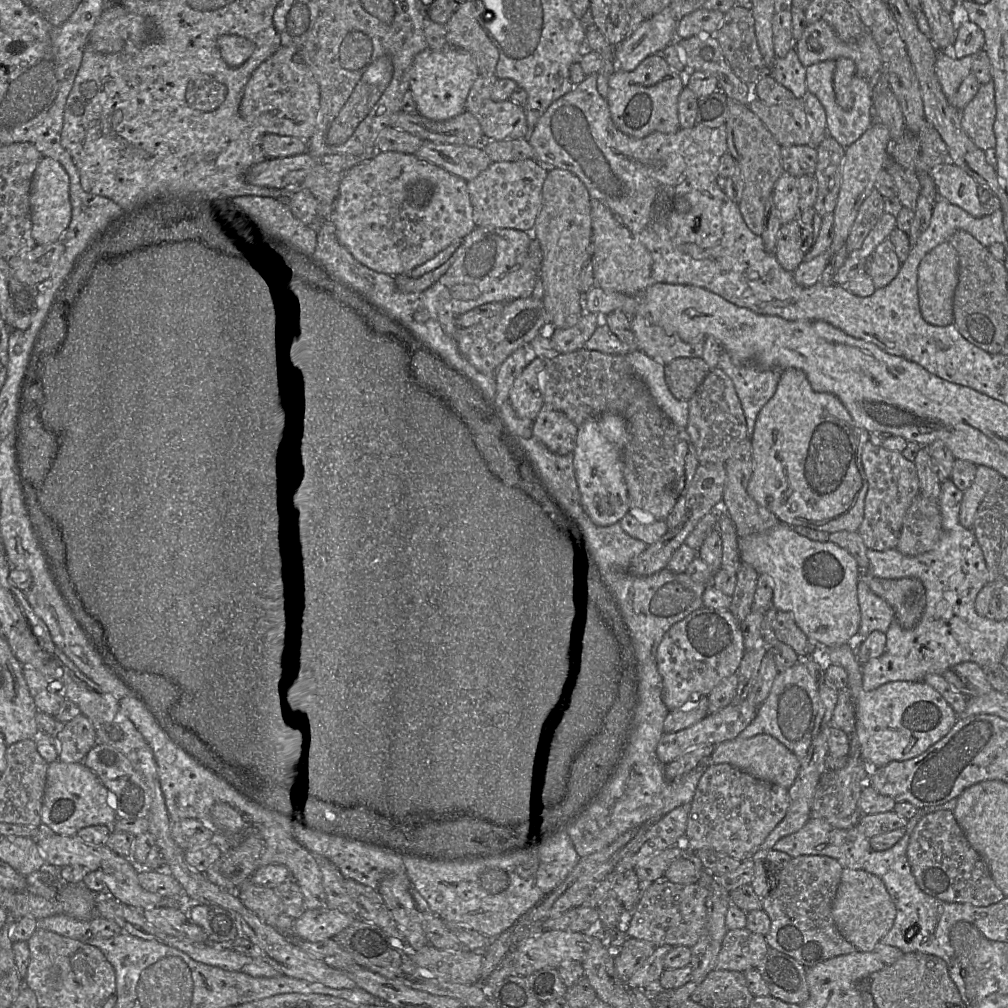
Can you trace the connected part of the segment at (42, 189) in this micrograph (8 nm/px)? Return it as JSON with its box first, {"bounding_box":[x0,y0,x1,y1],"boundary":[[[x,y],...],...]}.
{"bounding_box":[29,157,71,244],"boundary":[[[49,157],[41,158],[33,173],[29,196],[32,236],[37,244],[60,240],[68,228],[71,221],[69,184],[69,176],[58,161]]]}

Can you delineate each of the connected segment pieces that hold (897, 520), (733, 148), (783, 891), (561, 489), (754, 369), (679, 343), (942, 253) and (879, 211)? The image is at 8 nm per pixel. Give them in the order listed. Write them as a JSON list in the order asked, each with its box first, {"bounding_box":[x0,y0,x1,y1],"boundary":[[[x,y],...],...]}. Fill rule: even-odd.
[{"bounding_box":[858,439,920,551],"boundary":[[[870,439],[864,445],[861,461],[868,480],[864,518],[858,529],[865,546],[876,551],[895,549],[905,514],[914,498],[920,493],[919,478],[913,461],[900,452],[876,446]]]},{"bounding_box":[726,99,784,235],"boundary":[[[727,99],[729,114],[726,125],[727,149],[738,164],[744,190],[738,203],[741,215],[748,228],[756,235],[763,232],[765,204],[772,196],[774,186],[784,172],[781,161],[781,146],[765,127],[760,118],[747,105]]]},{"bounding_box":[761,855,857,968],"boundary":[[[822,855],[798,856],[785,865],[778,865],[776,887],[761,899],[761,908],[770,919],[770,930],[765,935],[770,948],[789,955],[809,968],[831,958],[855,953],[857,948],[848,942],[837,929],[832,917],[832,903],[841,881],[843,868],[833,858]]]},{"bounding_box":[506,431,710,858],"boundary":[[[508,431],[506,433],[526,457],[550,497],[580,526],[590,540],[601,562],[612,596],[628,628],[636,660],[637,703],[633,711],[631,727],[621,758],[604,786],[581,813],[571,821],[567,828],[575,850],[580,858],[584,858],[607,848],[622,834],[652,824],[675,808],[690,804],[701,776],[707,766],[710,765],[710,759],[709,761],[702,761],[687,774],[670,781],[665,777],[666,765],[658,759],[656,754],[658,743],[665,733],[664,721],[669,713],[669,709],[662,697],[663,680],[658,671],[657,650],[664,635],[675,623],[703,607],[702,596],[708,584],[694,581],[686,572],[674,573],[668,567],[649,576],[631,574],[628,570],[631,561],[641,554],[648,545],[644,541],[626,533],[622,528],[621,521],[609,525],[600,525],[590,517],[581,500],[573,464],[573,454],[555,454],[535,436],[525,438]]]},{"bounding_box":[717,351,781,438],"boundary":[[[722,351],[717,367],[732,380],[747,423],[748,438],[762,407],[773,397],[781,371],[754,363],[738,363]]]},{"bounding_box":[631,315,704,366],"boundary":[[[641,315],[631,316],[636,349],[664,366],[680,357],[702,357],[704,340],[688,343]]]},{"bounding_box":[918,242,958,326],"boundary":[[[944,242],[928,252],[918,267],[918,296],[922,317],[934,326],[947,326],[954,322],[953,296],[958,284],[958,254],[955,248]]]},{"bounding_box":[845,189,884,253],"boundary":[[[873,189],[861,204],[851,227],[845,244],[848,253],[861,247],[864,239],[884,212],[884,197]]]}]

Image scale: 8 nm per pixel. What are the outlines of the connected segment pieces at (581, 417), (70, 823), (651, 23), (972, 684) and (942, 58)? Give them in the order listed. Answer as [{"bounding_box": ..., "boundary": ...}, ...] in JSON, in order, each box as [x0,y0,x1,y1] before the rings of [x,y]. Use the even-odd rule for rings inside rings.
[{"bounding_box":[543,348,700,520],"boundary":[[[584,348],[559,354],[546,361],[543,393],[544,404],[563,412],[577,426],[606,413],[625,419],[629,434],[623,461],[630,508],[666,520],[678,498],[687,494],[700,462],[686,428],[675,425],[658,407],[626,356]]]},{"bounding_box":[41,760,117,835],"boundary":[[[60,760],[47,765],[47,777],[41,822],[59,835],[76,835],[82,828],[92,825],[112,825],[117,819],[116,810],[108,805],[109,790],[99,777],[81,763]]]},{"bounding_box":[614,6,677,71],"boundary":[[[669,6],[645,19],[624,41],[614,47],[615,70],[633,71],[646,57],[661,53],[676,40],[677,24]]]},{"bounding_box":[942,662,993,697],"boundary":[[[962,662],[954,665],[942,676],[953,689],[969,697],[979,697],[993,689],[982,667],[975,662]]]},{"bounding_box":[936,51,973,104],"boundary":[[[938,51],[936,75],[947,100],[952,104],[962,81],[971,73],[973,56],[950,57],[950,51]]]}]

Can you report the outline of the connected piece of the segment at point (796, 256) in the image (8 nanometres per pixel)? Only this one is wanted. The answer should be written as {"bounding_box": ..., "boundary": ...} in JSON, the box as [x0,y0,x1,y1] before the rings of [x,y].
{"bounding_box":[774,218,806,273],"boundary":[[[798,218],[781,225],[774,254],[781,267],[791,273],[794,273],[801,262],[804,261],[806,253],[802,246]]]}

